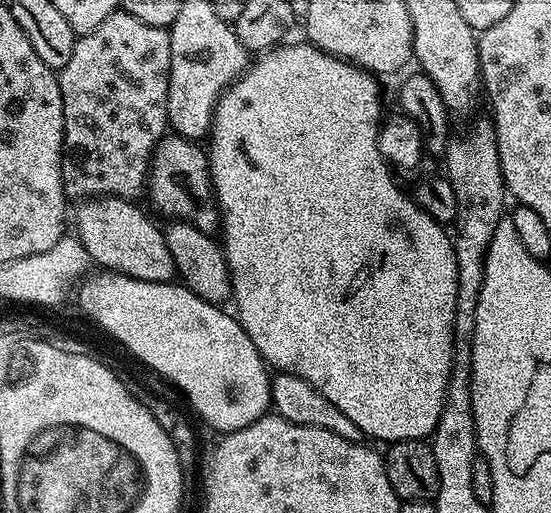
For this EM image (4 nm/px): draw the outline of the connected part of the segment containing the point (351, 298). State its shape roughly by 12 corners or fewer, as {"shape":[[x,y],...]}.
{"shape":[[307,41],[206,139],[231,302],[369,440],[427,440],[453,236],[377,76]]}

